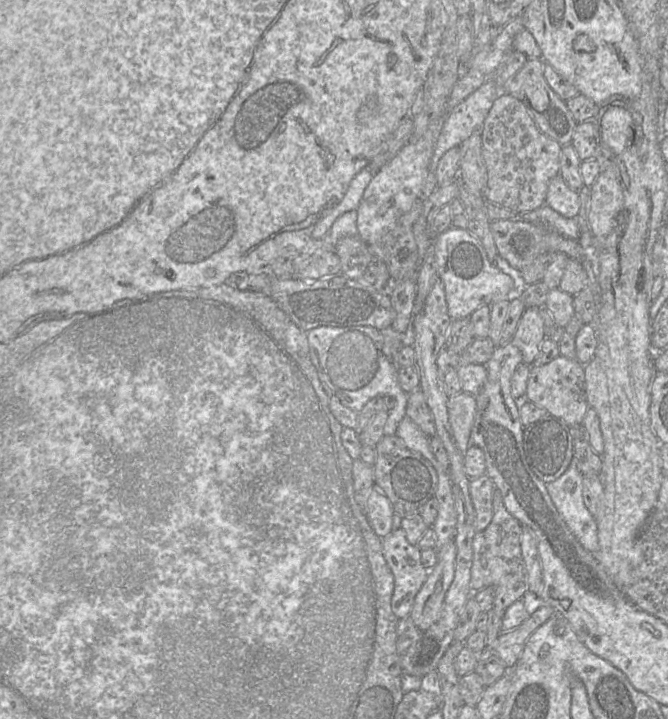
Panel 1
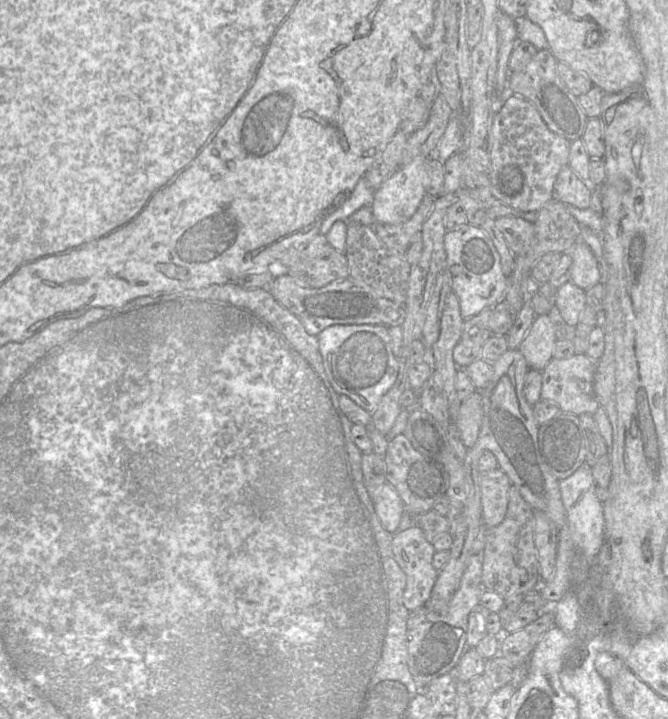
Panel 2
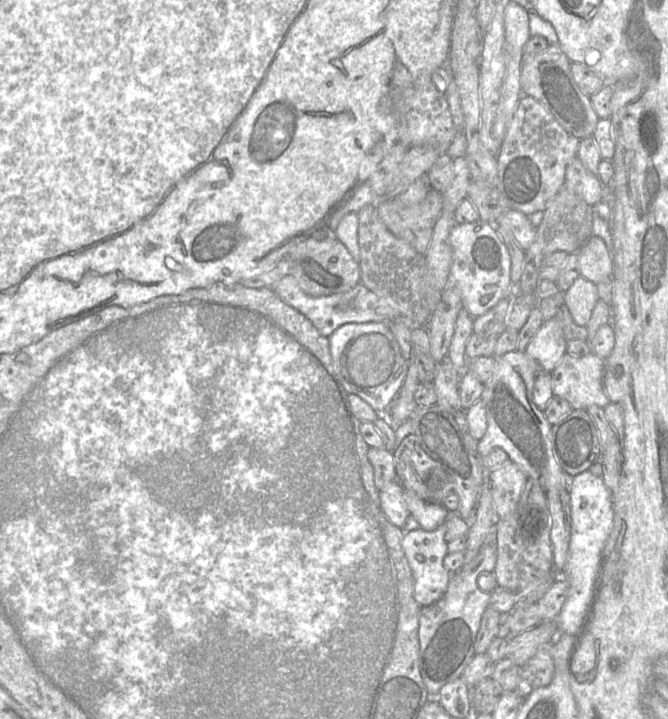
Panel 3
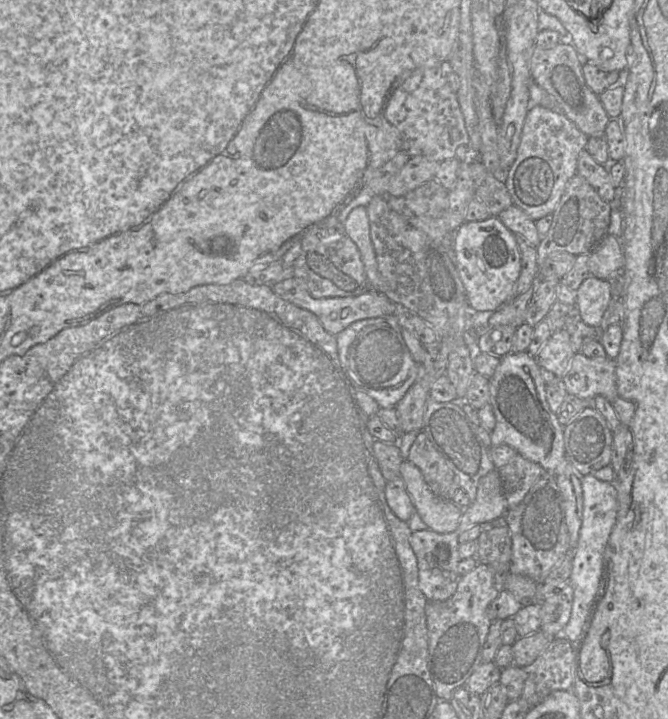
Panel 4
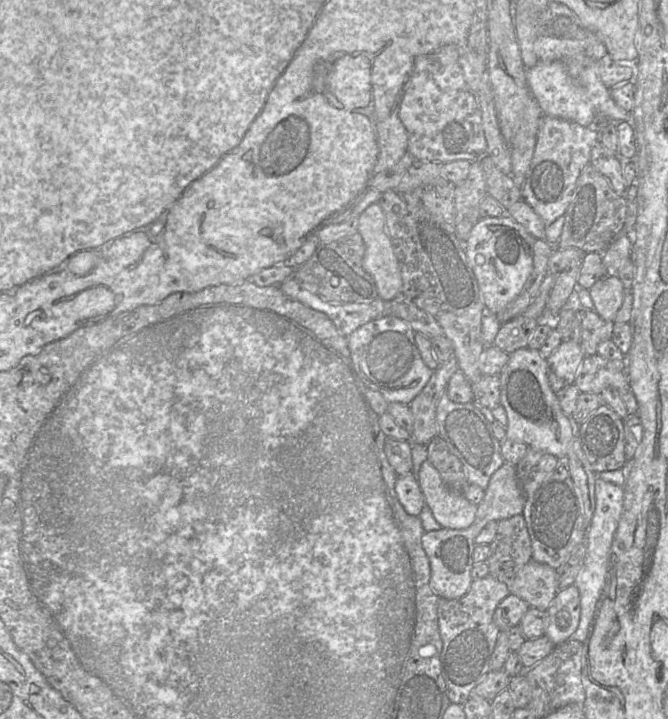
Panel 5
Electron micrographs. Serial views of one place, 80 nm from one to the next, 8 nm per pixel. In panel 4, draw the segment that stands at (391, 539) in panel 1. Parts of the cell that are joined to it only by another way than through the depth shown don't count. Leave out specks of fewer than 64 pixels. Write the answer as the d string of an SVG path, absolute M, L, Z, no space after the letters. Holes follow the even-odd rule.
M430 529L412 532L410 545L417 558L419 588L428 601L444 601L455 593L461 577L458 573L461 561L459 537L466 530L469 529L454 530L449 533L437 533Z

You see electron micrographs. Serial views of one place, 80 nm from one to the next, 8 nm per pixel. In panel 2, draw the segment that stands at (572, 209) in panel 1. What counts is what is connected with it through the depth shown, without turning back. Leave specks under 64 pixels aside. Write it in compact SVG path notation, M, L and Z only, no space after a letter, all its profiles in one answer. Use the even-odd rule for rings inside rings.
M566 165L556 178L553 198L571 207L578 209L588 208L592 197L592 186L588 182L579 178Z

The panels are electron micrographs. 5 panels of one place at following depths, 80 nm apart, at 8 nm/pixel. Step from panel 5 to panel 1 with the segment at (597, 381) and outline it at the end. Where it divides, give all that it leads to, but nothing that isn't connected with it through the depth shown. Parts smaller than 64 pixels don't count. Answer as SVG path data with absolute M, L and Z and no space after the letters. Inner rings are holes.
M562 356L538 367L530 367L524 399L544 408L551 416L578 426L590 408L586 399L584 364Z

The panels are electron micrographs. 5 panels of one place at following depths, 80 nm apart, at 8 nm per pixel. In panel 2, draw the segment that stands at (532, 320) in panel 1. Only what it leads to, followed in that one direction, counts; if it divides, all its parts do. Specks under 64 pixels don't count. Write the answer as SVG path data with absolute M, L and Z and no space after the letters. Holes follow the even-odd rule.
M537 315L518 350L531 369L541 371L553 359L556 341L550 318L547 315Z

